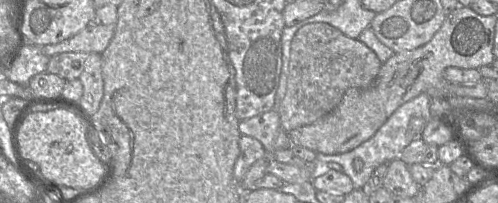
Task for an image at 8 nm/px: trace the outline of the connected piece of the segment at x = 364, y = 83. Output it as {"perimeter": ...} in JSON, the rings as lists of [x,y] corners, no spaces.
{"perimeter":[[[324,22],[303,24],[291,41],[287,90],[277,106],[286,132],[316,122],[332,112],[350,89],[367,89],[383,63],[358,39],[352,39]]]}

